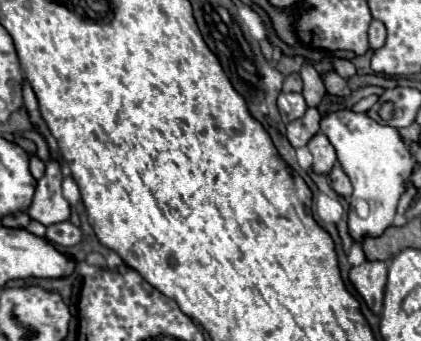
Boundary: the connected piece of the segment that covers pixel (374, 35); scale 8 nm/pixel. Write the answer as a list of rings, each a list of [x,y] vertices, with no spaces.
[[[373,20],[371,26],[369,26],[369,44],[371,44],[371,50],[379,50],[385,44],[385,38],[387,38],[385,24],[379,22],[379,20]]]

